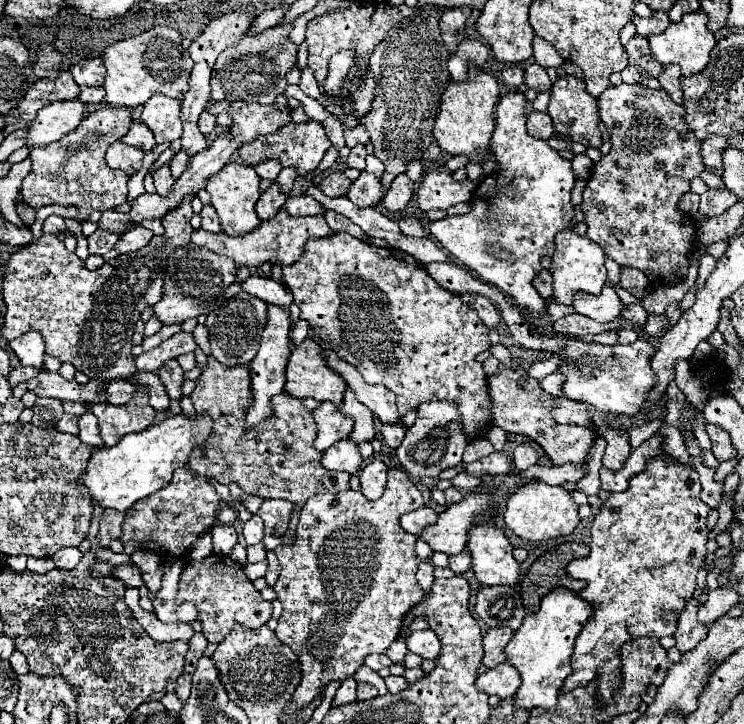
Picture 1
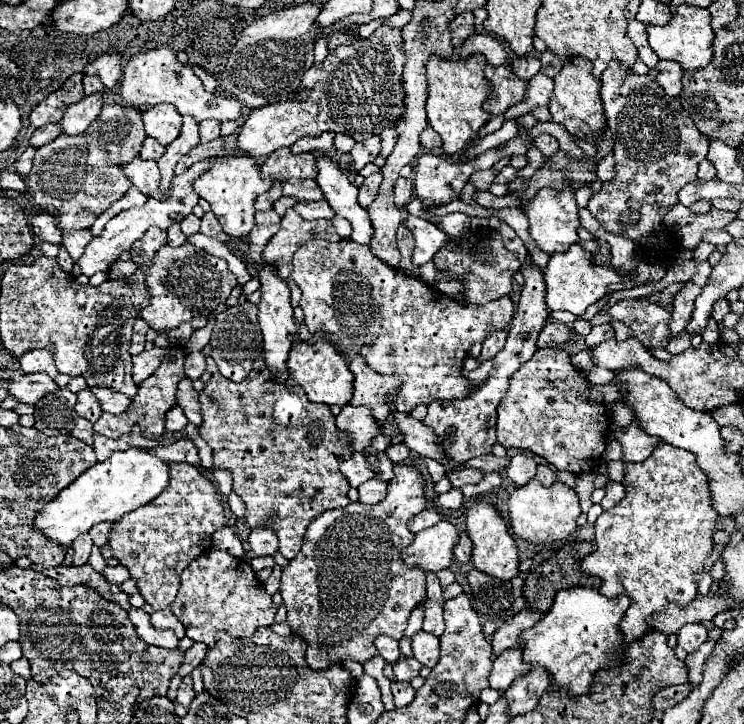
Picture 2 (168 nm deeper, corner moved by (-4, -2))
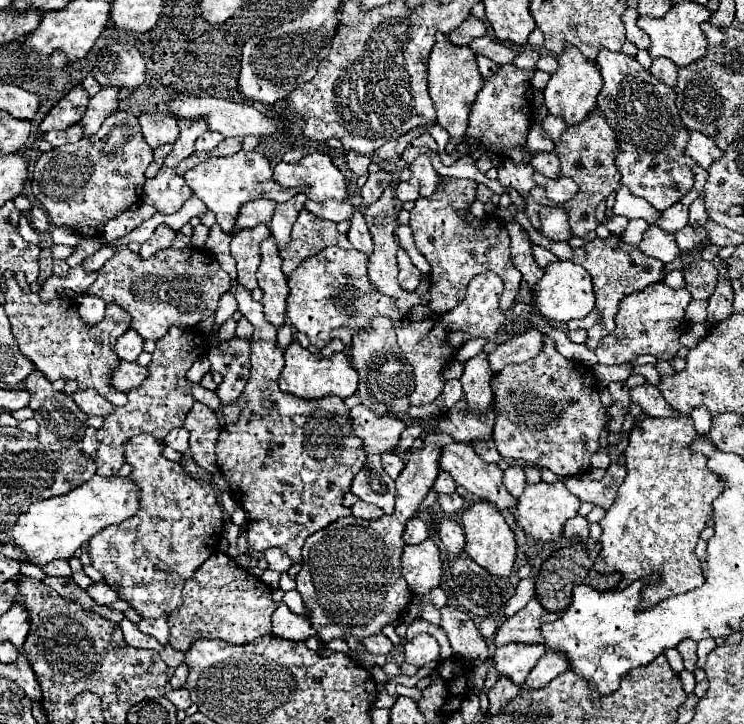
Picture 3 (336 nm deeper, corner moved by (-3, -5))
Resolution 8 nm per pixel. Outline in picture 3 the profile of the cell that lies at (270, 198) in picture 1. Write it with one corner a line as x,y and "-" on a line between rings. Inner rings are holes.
257,224
257,228
245,228
231,236
233,236
231,244
239,250
239,252
231,252
231,256
237,262
239,282
247,290
255,290
257,288
255,274
257,274
257,268
261,262
261,252
259,252
261,242
271,236
271,230
265,224

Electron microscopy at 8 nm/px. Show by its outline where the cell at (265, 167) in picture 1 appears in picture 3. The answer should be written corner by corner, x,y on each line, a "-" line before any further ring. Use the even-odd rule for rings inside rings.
253,200
253,202
245,204
239,212
235,230
251,228
251,226
257,226
257,224
269,224
271,216
273,216
273,210
275,210
273,200

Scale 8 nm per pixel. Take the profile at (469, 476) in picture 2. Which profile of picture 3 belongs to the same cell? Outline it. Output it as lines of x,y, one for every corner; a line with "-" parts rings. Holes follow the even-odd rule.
441,472
439,478
433,484
433,490
441,492
441,494
453,494
455,488
457,488
457,484
455,484
455,480
447,472

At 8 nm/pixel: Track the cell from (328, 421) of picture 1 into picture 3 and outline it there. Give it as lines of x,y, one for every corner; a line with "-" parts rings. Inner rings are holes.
355,406
349,410
349,422
353,430
365,444
367,454
383,454
393,450
401,432
405,430
403,422
395,416
381,416
371,412
365,406

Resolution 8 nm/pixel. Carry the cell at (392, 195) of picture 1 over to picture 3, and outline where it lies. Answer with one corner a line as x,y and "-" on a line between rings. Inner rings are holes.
411,178
407,182
399,182
395,188
395,196
399,198
399,202
417,200
419,198
419,182
415,178

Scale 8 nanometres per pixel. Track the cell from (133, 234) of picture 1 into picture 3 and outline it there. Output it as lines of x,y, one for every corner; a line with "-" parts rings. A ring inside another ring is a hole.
165,224
157,226
157,230
153,232
153,236
151,236
145,244
141,244
139,256
141,256
141,258
151,258
155,252
159,252
159,250
163,250
163,248
169,248
171,242
173,242
173,238
175,238
175,230
171,230
171,228
165,226

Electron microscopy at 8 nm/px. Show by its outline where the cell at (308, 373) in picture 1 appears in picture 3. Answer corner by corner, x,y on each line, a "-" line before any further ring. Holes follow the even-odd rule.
293,342
285,348
285,366
283,366
283,372
279,378
279,388
283,392
295,394
305,400
321,400
325,396
347,398
347,396
355,394
357,380
359,380
357,372
351,366
345,352
335,352
333,356
323,358
323,356
313,354
307,348
303,348
299,342

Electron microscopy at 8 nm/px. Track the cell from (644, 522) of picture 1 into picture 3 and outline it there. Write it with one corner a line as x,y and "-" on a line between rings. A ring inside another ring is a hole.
679,414
677,418
651,418
641,416
639,428
635,428
629,434
629,446
625,450
625,466
627,476
621,484
621,490
613,502
613,506
607,510
607,514
601,518
603,534
599,538
601,552
595,560
595,568
601,574
621,574
623,586
629,586
633,580
657,576
659,582
649,584
641,590
641,608
649,608
657,604
657,600
693,590
703,584
705,576
701,572
701,560
695,556
695,546
699,542
701,530
711,520
711,504
723,492
721,480
709,472
707,458
703,454
695,454
687,450
687,438
697,438
699,434
693,428
693,422
687,418
687,414

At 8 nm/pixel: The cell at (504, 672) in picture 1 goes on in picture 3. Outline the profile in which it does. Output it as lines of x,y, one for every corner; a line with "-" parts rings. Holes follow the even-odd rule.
505,644
493,654
497,676
505,676
515,684
523,684
531,668
545,654
543,644

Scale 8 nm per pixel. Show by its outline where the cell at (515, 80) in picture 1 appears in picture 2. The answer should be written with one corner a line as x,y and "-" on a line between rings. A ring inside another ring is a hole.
518,57
512,61
512,69
520,79
532,79
540,71
540,59
536,57

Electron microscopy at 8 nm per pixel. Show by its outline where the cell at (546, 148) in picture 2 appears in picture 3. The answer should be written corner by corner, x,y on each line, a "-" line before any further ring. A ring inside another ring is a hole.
537,152
531,158
531,166
547,178
559,178
559,160
555,152

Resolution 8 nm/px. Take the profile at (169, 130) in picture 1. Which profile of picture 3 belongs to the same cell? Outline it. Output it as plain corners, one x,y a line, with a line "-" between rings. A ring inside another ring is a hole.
141,114
139,124
143,130
143,136
151,148
173,144
179,136
179,126
175,116
167,114

